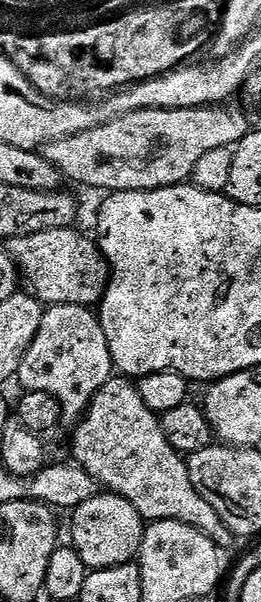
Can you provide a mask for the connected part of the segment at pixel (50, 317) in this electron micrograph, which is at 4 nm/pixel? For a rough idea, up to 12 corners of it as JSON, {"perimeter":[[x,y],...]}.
{"perimeter":[[92,308],[45,309],[16,380],[85,416],[114,373]]}

